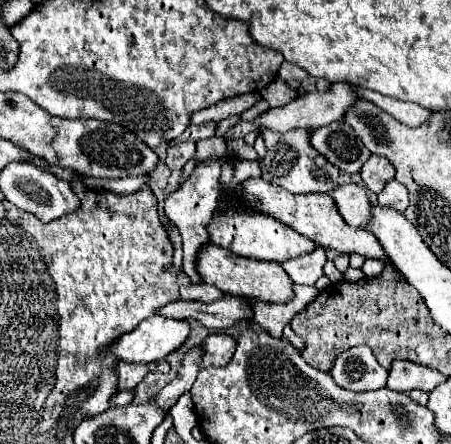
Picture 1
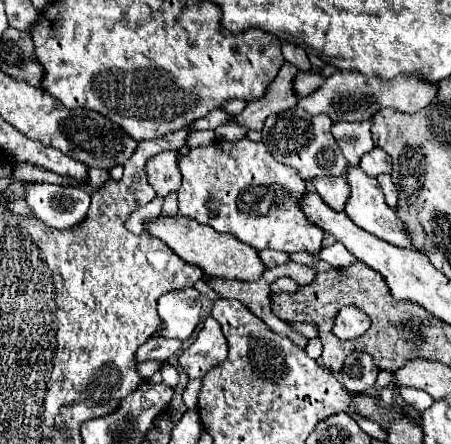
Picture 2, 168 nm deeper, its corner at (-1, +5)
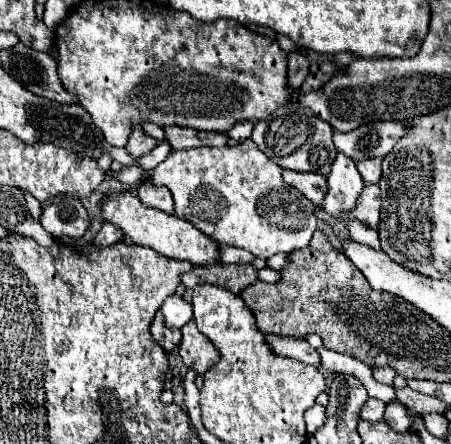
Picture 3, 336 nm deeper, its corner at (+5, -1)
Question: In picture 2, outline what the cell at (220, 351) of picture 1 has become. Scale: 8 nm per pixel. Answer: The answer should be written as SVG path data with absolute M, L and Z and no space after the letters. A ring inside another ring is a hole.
M208 317L196 335L196 341L182 353L180 365L190 379L196 379L204 377L210 367L222 363L226 355L226 337L220 331L220 325L212 317Z

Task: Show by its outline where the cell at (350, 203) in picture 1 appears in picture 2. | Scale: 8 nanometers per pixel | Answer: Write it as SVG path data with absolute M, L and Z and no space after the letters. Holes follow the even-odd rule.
M316 177L310 181L310 187L324 199L326 205L330 205L336 211L344 211L344 203L350 195L350 187L346 185L346 177Z

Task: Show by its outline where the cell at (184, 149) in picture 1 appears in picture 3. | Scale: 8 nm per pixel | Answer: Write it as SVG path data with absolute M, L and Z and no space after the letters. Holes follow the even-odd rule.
M140 183L138 187L134 187L134 193L138 195L138 199L154 209L160 209L164 213L174 213L172 211L172 193L168 191L168 187L164 185L154 185L154 183Z

